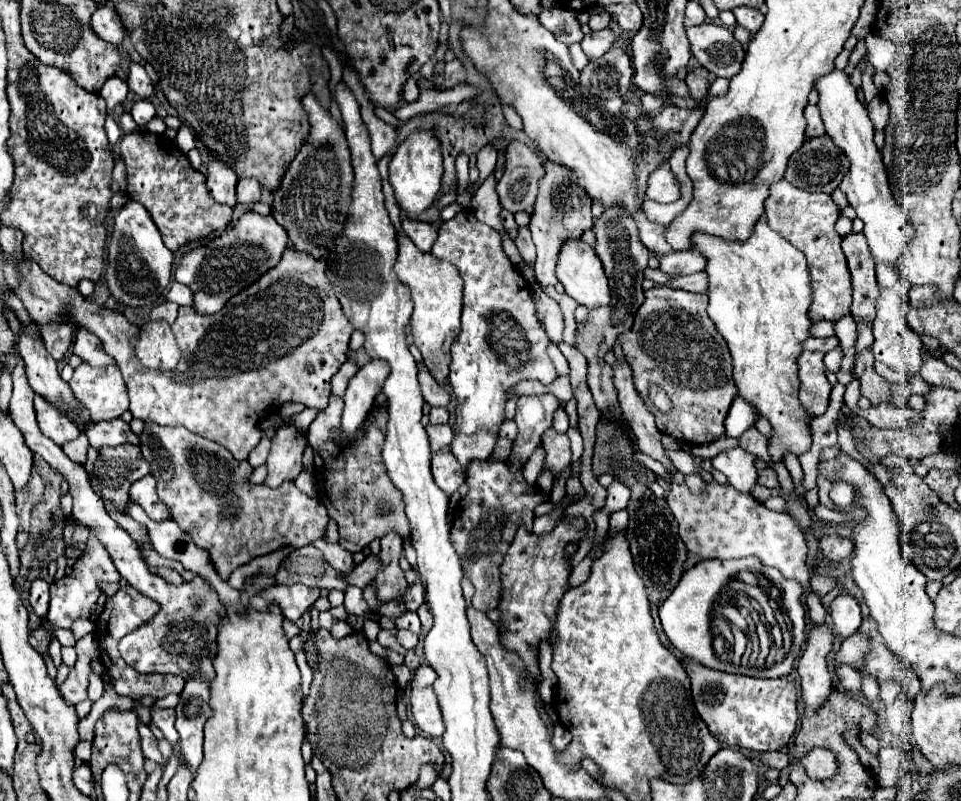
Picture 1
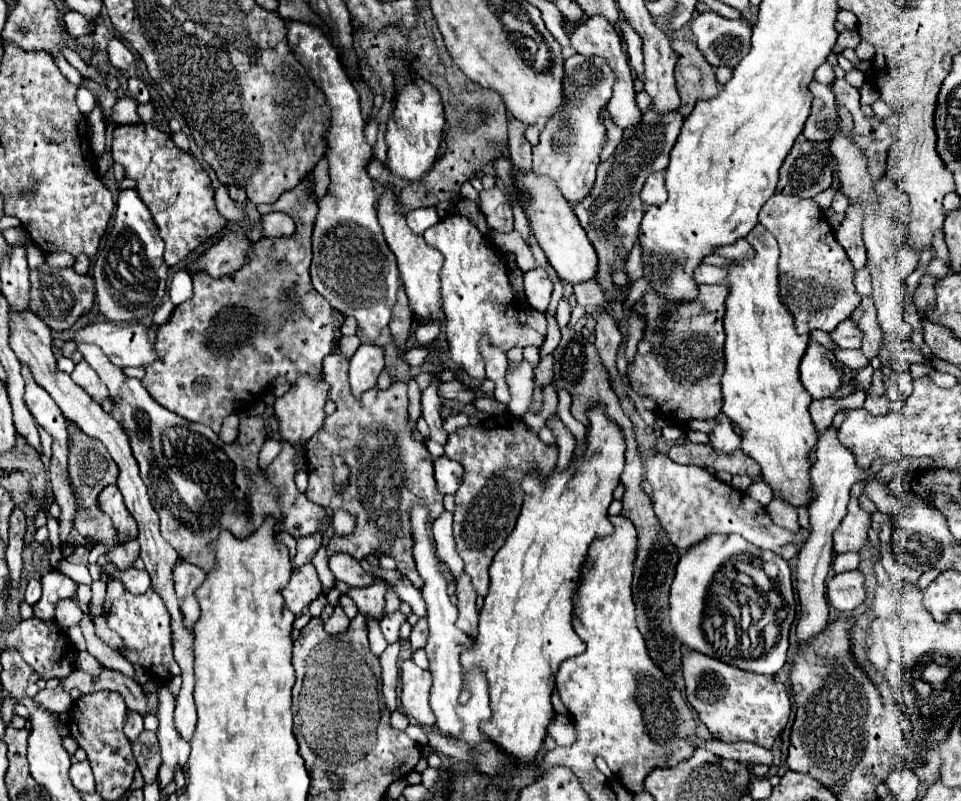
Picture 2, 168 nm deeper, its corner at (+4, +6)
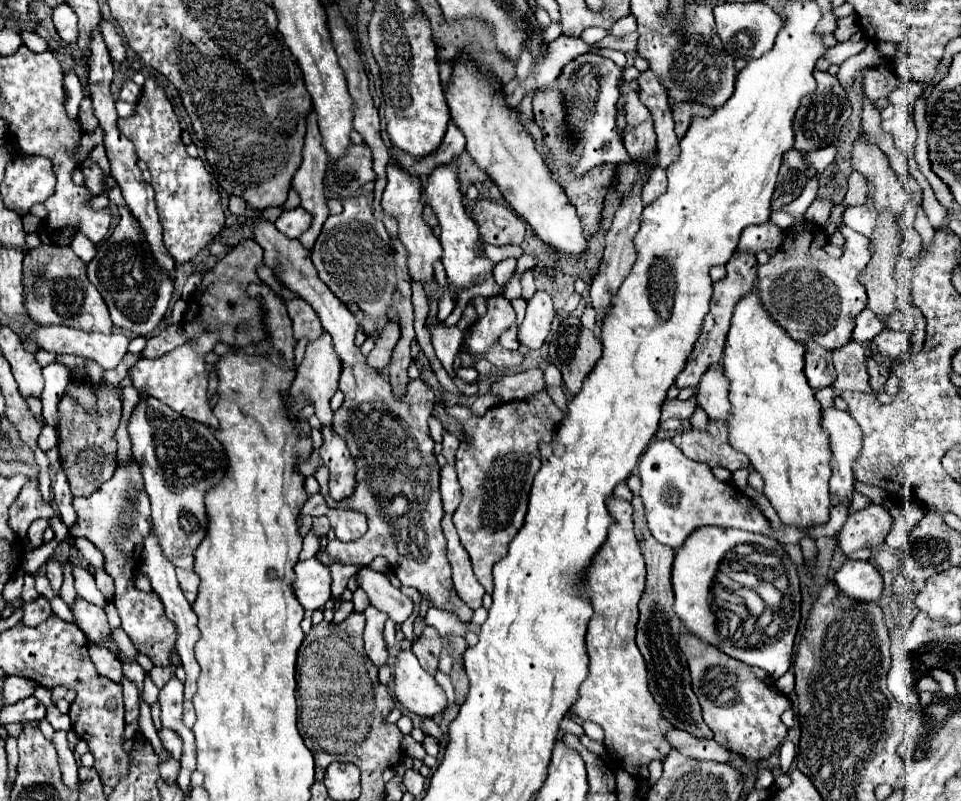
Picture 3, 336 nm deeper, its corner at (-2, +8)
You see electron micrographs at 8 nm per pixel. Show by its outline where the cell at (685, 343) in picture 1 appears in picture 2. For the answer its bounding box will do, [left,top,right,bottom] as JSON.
[627,285,727,425]

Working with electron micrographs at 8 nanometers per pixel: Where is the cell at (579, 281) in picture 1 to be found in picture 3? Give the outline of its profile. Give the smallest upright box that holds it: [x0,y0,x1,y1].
[445,59,587,257]

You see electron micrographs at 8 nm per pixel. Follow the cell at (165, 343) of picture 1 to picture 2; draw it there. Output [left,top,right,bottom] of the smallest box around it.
[71,321,157,367]

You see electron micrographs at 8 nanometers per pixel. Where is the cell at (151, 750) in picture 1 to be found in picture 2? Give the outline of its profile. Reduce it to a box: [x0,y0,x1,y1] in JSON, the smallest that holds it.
[125,711,143,741]

